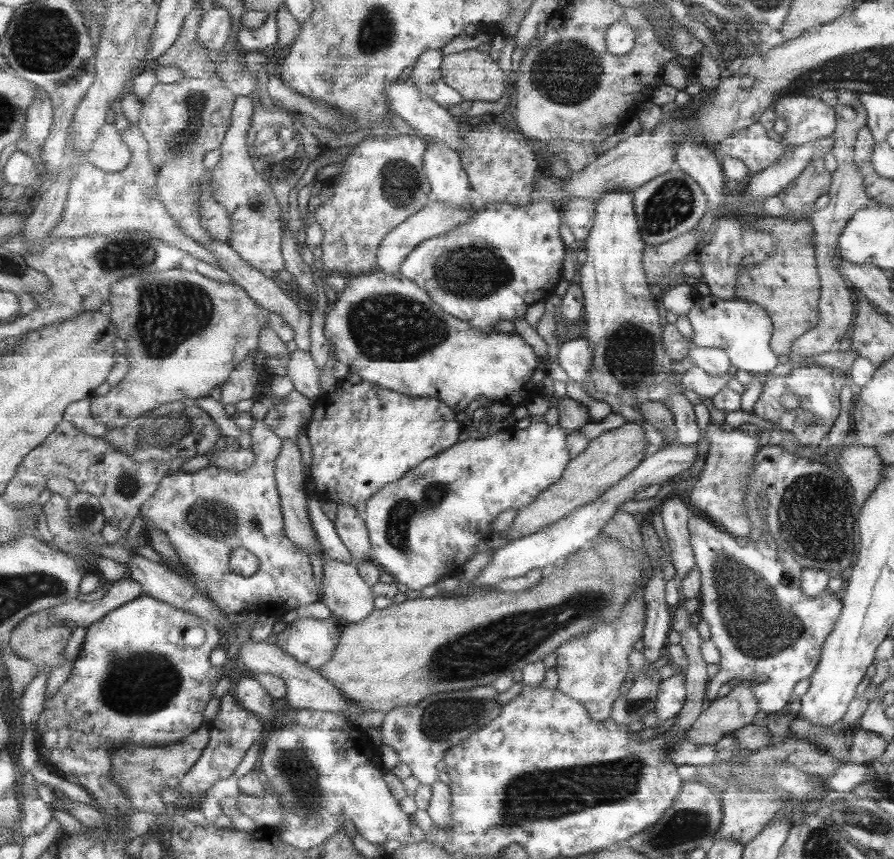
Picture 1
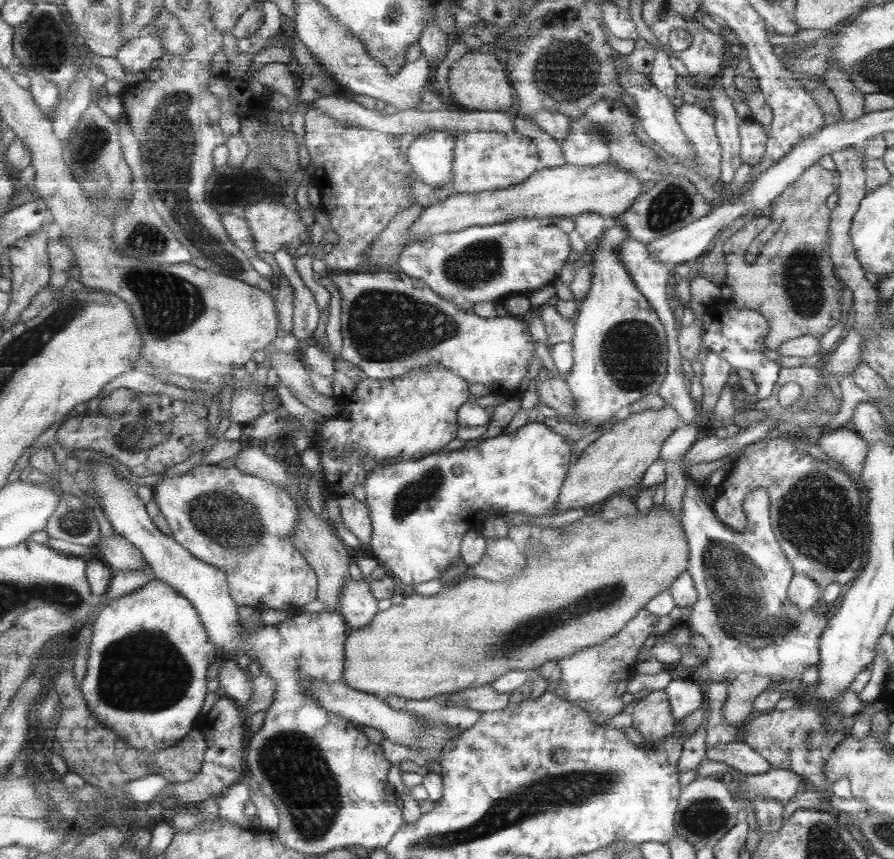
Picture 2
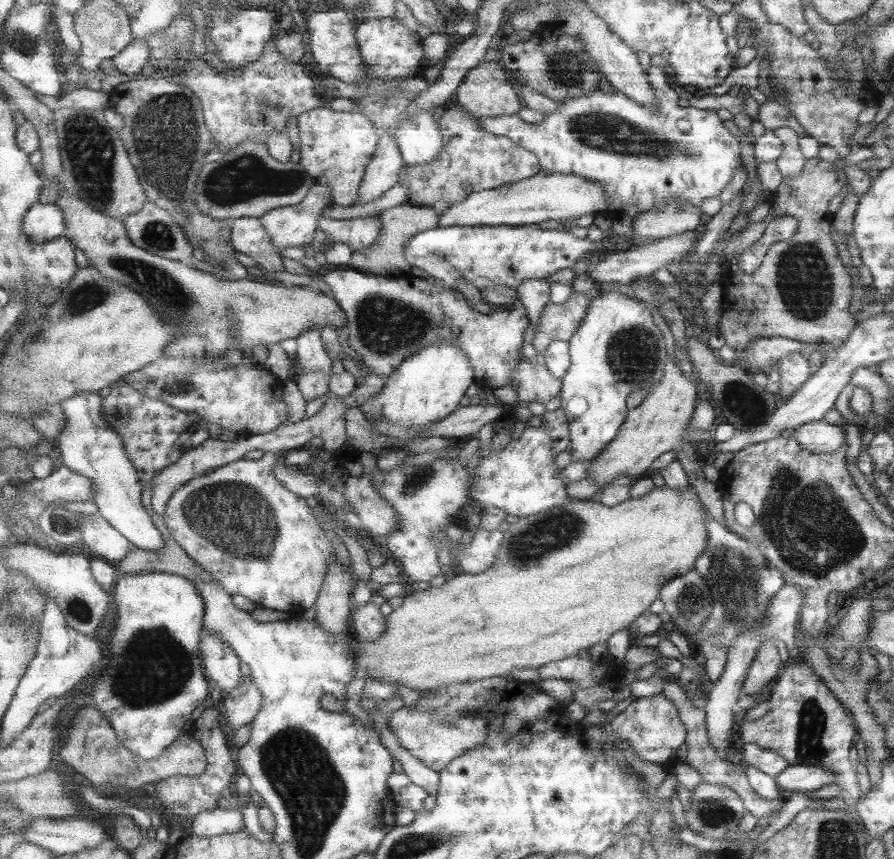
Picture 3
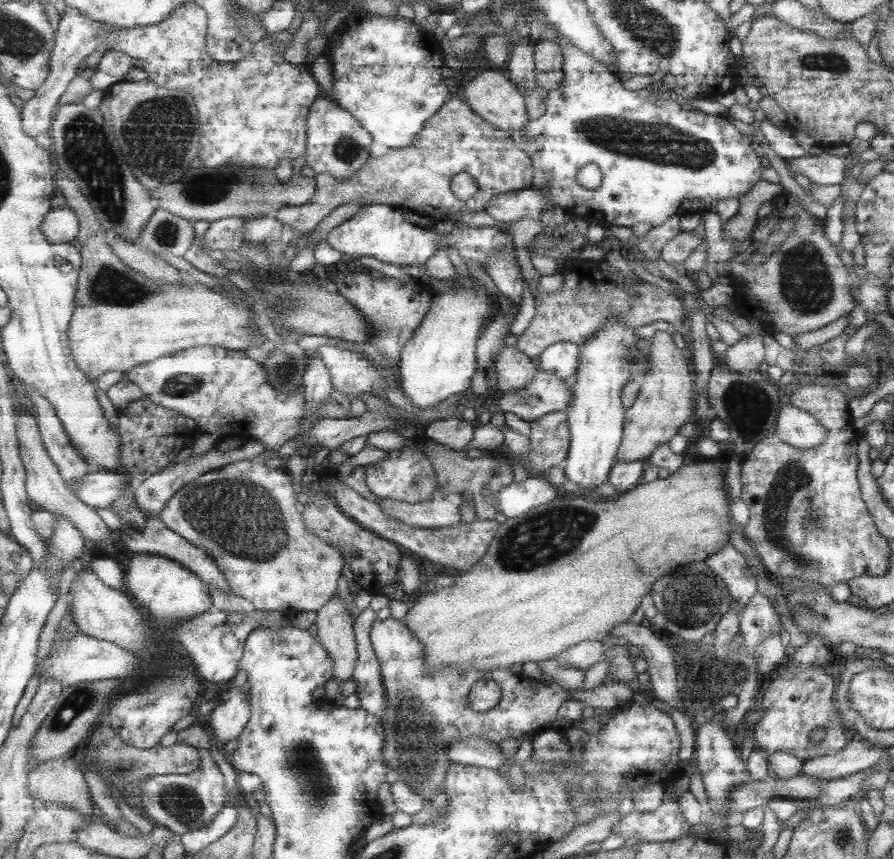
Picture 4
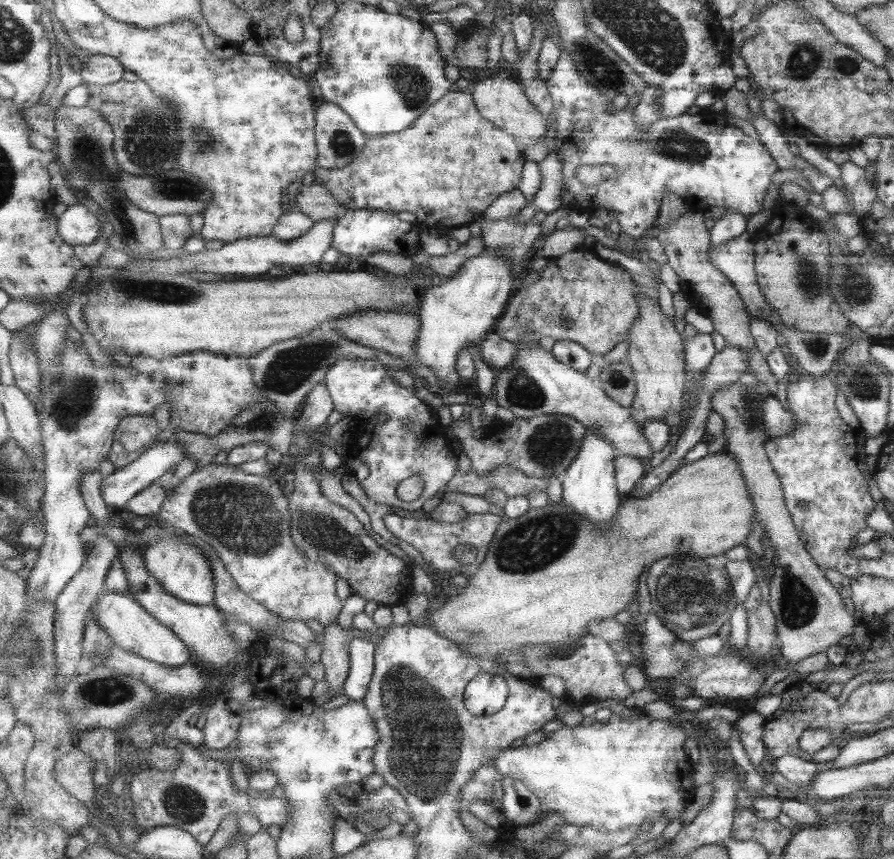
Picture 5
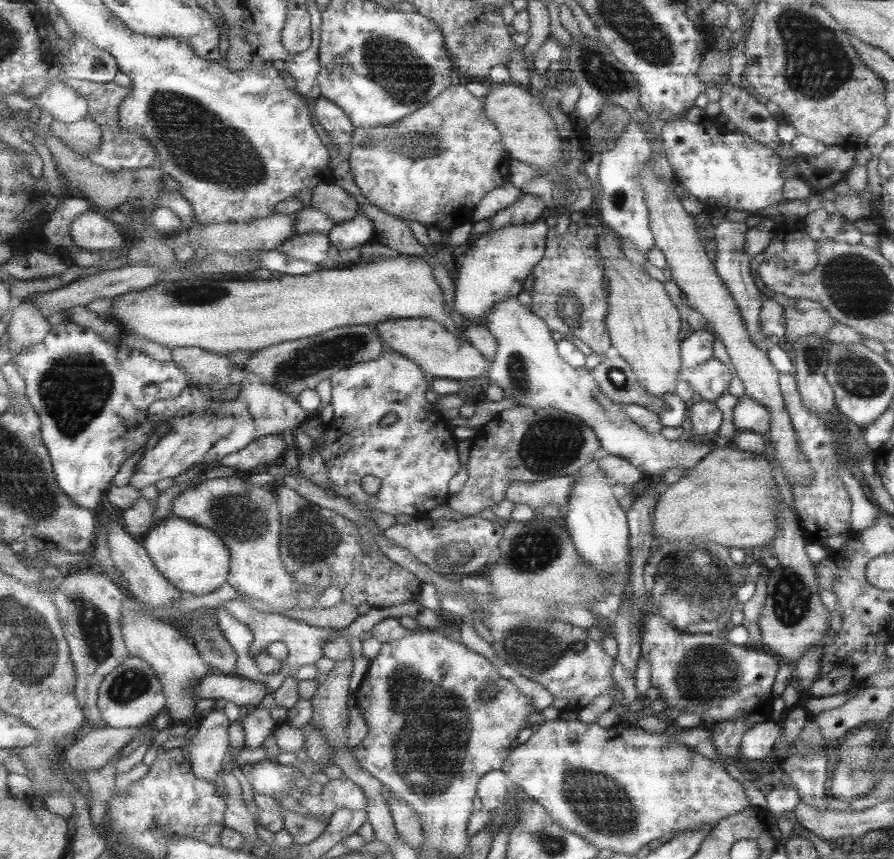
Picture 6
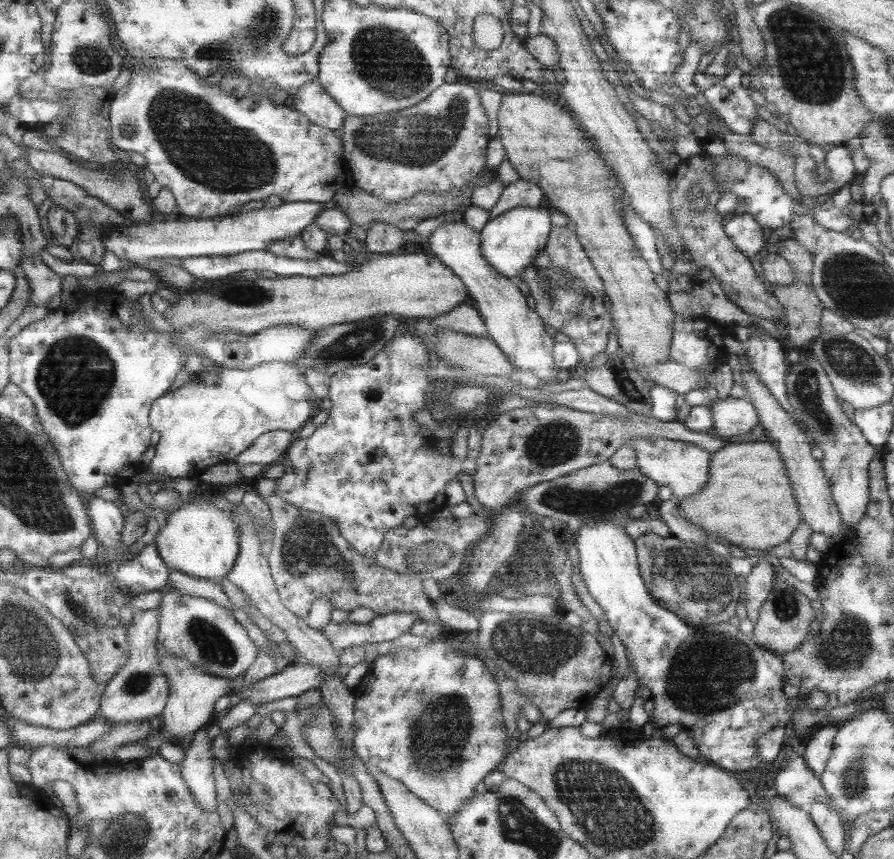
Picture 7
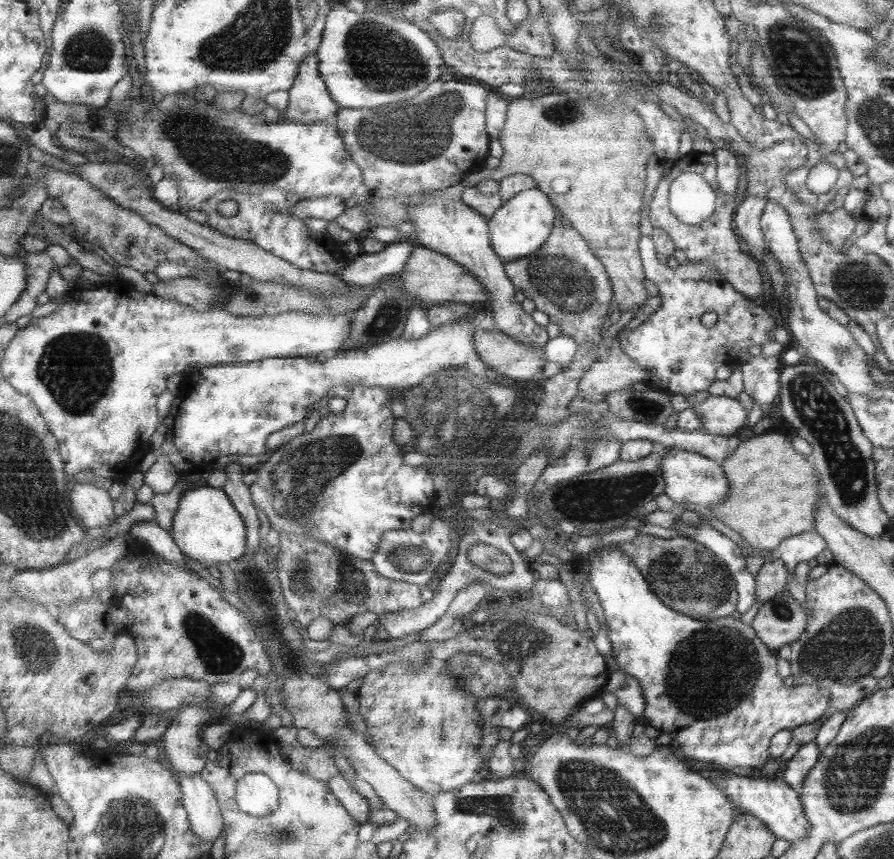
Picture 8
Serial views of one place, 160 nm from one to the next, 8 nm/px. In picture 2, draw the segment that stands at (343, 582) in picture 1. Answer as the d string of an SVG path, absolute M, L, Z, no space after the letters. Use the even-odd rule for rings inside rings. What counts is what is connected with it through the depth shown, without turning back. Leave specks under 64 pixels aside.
M354 580L345 585L337 610L345 617L351 630L363 629L369 626L379 614L379 604L371 592L369 582Z

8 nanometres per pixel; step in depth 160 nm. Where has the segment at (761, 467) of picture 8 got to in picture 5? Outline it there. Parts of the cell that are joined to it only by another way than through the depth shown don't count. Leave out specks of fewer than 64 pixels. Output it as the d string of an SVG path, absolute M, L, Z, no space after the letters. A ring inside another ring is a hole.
M722 451L714 454L709 453L693 463L679 466L655 492L647 496L638 496L637 494L628 496L627 501L621 505L615 525L611 529L607 529L607 531L597 529L589 519L585 519L585 517L579 515L578 512L575 512L568 504L564 504L562 501L550 503L541 508L533 508L518 520L505 518L502 527L497 530L495 539L491 543L488 558L485 559L479 570L468 578L468 585L462 588L456 596L440 599L440 607L435 610L429 608L425 618L429 618L431 622L429 627L436 629L441 636L457 643L460 647L463 646L465 650L469 650L471 652L469 655L475 655L479 658L496 660L498 658L497 654L503 652L503 650L511 650L511 652L515 653L515 650L520 652L523 647L527 646L547 644L553 646L555 643L562 643L575 637L589 635L588 624L593 620L613 617L621 610L628 610L628 606L637 592L637 586L639 586L639 576L643 574L645 568L651 567L653 563L673 554L697 555L701 558L710 557L711 555L722 556L730 548L745 544L751 525L755 524L755 521L754 506L745 488L745 481L741 476L737 462Z

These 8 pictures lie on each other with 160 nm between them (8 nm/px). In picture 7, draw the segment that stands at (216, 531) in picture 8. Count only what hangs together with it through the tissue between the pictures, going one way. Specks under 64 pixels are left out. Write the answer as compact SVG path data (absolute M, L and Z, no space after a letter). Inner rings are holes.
M195 494L192 501L188 498L155 537L157 550L168 562L169 568L200 579L215 579L222 584L240 558L240 526L231 513L225 509L225 504L222 505L222 499L208 499L199 494Z

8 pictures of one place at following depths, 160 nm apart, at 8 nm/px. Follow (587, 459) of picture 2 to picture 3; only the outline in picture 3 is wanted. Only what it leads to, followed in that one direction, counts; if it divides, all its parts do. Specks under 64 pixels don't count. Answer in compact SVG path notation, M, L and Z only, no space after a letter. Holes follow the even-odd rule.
M672 354L668 358L668 362L665 363L664 374L664 379L656 387L650 389L651 394L645 398L645 402L628 412L627 419L621 426L616 440L601 453L597 461L587 470L588 478L572 483L567 482L569 500L591 501L597 499L605 486L622 476L630 476L636 481L647 475L656 460L660 459L661 454L675 451L677 461L683 466L691 487L707 516L727 529L723 518L720 490L716 484L703 477L703 464L695 458L696 447L694 444L681 442L685 437L685 429L688 428L688 423L692 420L693 408L696 408L695 400L697 400L699 390L695 390L695 384L691 382L691 378L685 378L679 372L679 366L675 363Z

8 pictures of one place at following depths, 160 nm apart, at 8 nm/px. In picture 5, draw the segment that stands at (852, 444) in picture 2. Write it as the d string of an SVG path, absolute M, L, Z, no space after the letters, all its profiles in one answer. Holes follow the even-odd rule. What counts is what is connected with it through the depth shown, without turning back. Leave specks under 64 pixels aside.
M768 396L761 402L761 424L770 440L791 434L795 430L795 419L775 397Z

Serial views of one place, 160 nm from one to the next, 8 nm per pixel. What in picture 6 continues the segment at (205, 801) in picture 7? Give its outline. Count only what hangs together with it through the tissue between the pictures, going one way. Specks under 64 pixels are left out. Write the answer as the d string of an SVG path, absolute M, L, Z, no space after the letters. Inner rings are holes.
M219 703L217 704L217 712L211 712L205 720L199 719L197 721L199 732L196 732L187 747L191 752L192 767L200 778L215 780L217 776L221 775L221 768L229 758L229 746L231 746L229 727L231 723L225 712L219 710Z

